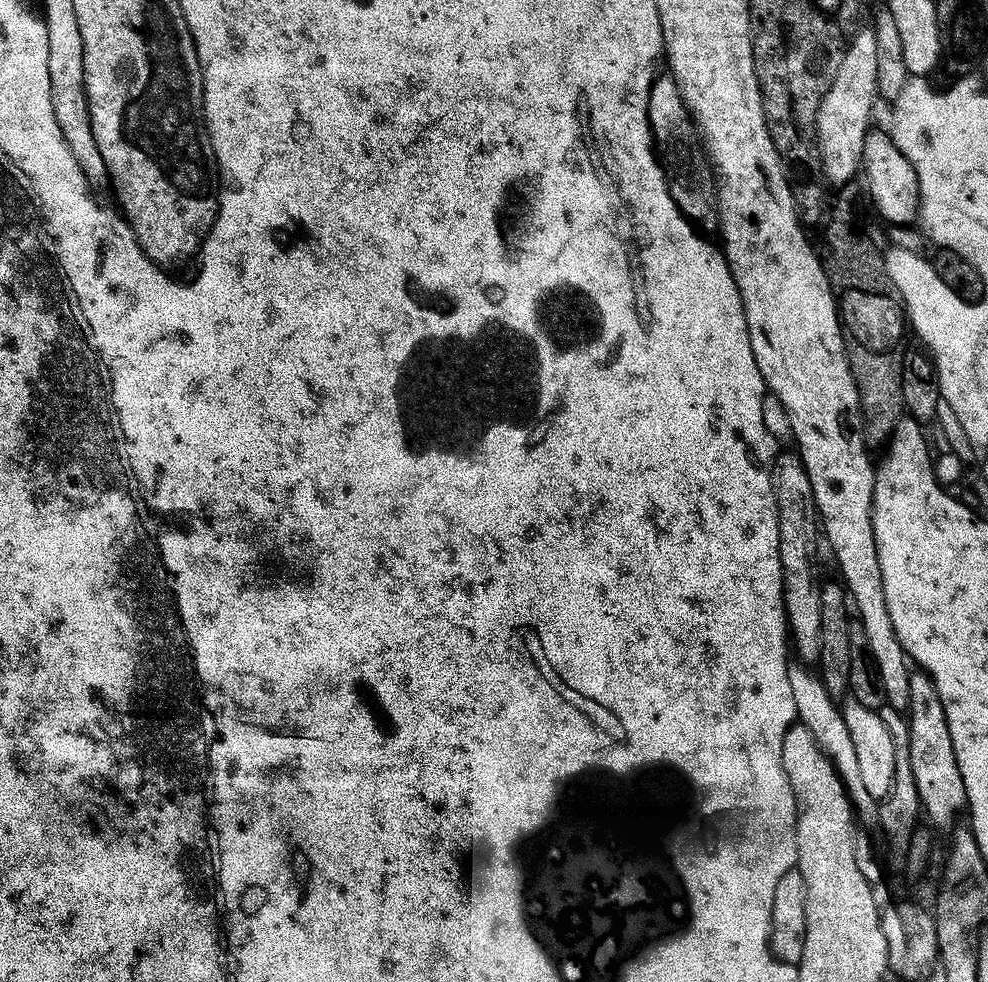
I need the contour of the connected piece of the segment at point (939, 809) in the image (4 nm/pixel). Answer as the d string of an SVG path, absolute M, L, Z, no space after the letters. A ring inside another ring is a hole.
M923 670L909 671L910 702L906 709L909 734L910 770L923 815L936 828L951 829L957 823L956 812L963 813L969 803L966 786L958 770L958 758L954 758L954 742L950 742L950 726L946 726L946 714L938 698L935 686Z

